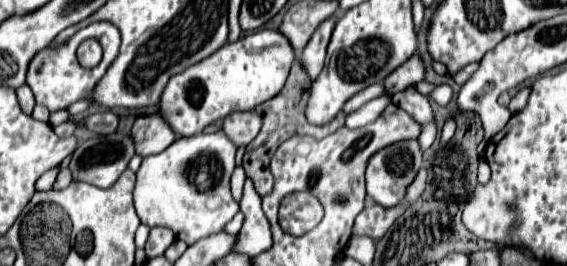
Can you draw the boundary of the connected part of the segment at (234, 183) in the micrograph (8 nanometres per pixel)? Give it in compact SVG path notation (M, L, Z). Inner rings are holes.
M239 165L239 167L235 167L235 171L233 171L233 177L231 177L231 191L233 191L233 199L235 201L239 201L241 199L241 191L243 191L243 183L245 183L245 171L243 171L243 167Z

